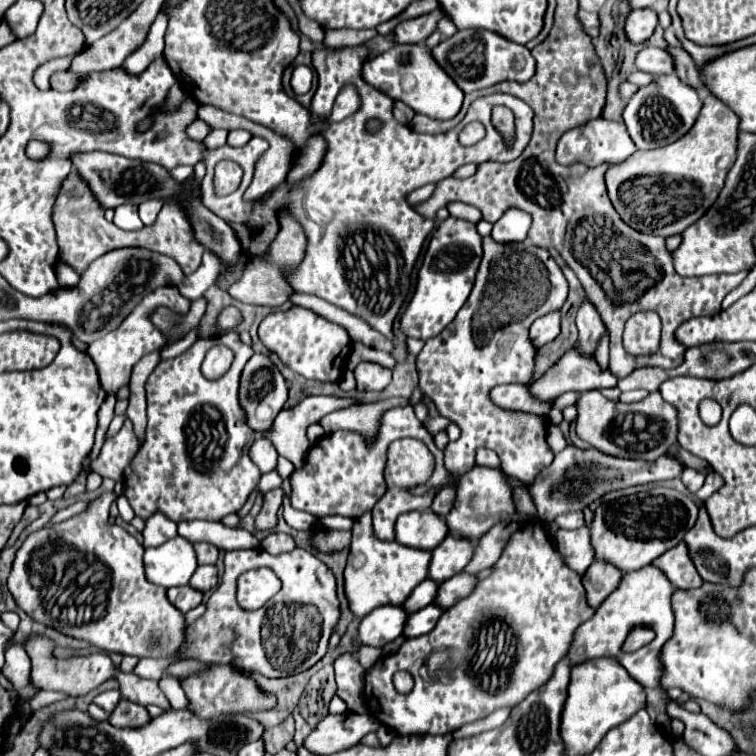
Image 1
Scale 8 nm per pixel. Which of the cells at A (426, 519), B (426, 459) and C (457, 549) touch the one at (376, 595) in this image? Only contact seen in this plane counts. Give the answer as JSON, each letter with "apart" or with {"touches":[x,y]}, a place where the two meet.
{"A":{"touches":[411,546]},"B":{"touches":[374,531]},"C":{"touches":[428,564]}}

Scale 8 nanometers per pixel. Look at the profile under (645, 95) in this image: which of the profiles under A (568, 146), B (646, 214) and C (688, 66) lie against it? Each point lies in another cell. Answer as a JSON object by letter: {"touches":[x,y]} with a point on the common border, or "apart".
{"A":{"touches":[629,135]},"B":{"touches":[681,136]},"C":{"touches":[685,82]}}

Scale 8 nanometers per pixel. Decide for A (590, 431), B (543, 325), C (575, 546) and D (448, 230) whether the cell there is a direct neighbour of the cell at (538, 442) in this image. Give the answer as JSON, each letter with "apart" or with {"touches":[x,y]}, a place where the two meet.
{"A":"apart","B":{"touches":[532,323]},"C":"apart","D":{"touches":[468,295]}}

